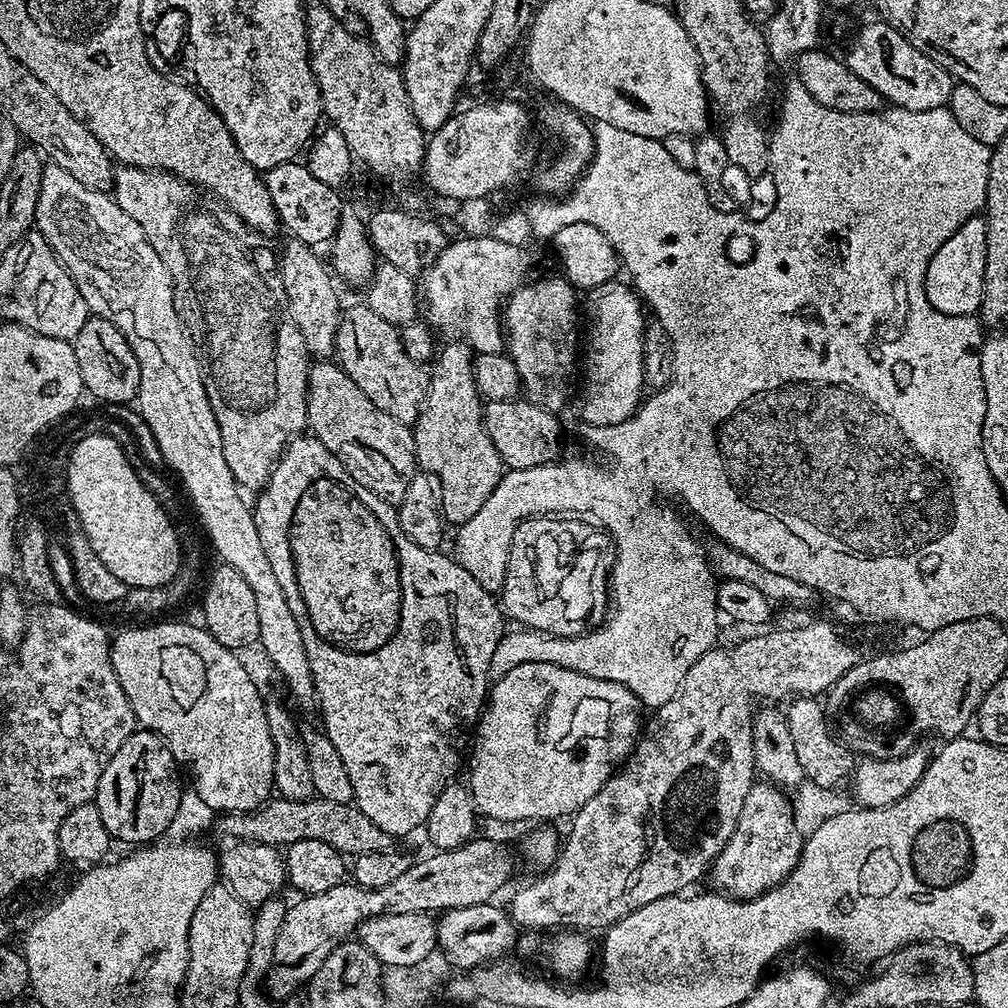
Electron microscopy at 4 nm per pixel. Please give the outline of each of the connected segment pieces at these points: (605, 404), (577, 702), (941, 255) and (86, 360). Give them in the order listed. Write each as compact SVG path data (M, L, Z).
M619 279L607 280L602 286L591 289L587 293L588 296L588 316L586 312L586 324L588 320L588 336L586 332L586 344L588 340L588 349L582 352L582 376L584 372L584 389L580 392L580 416L585 420L585 425L597 428L598 426L614 426L618 422L626 422L626 418L630 418L636 413L637 408L642 403L642 397L646 392L644 382L644 329L646 327L646 319L644 320L645 305L642 303L641 297L627 283L620 284Z
M522 662L522 666L514 666L506 675L499 677L491 685L486 696L486 707L480 713L479 721L474 729L474 743L470 748L470 760L472 756L472 773L466 779L467 787L472 793L472 801L477 809L484 812L492 820L536 820L532 822L556 822L559 816L571 817L602 786L612 777L612 773L632 755L632 749L636 747L637 739L642 731L642 705L640 699L626 686L618 682L606 682L602 678L590 678L586 674L578 674L574 670L568 670L565 666L554 666L550 662Z
M977 214L967 220L942 246L938 246L938 254L930 258L930 266L926 270L926 298L934 310L951 316L970 316L979 313L980 304L984 300L984 275L986 274L986 226L987 219Z
M89 315L88 321L78 330L75 340L71 341L74 358L78 358L78 370L82 374L87 395L105 400L108 406L127 405L135 401L140 385L140 363L134 358L130 342L109 320Z

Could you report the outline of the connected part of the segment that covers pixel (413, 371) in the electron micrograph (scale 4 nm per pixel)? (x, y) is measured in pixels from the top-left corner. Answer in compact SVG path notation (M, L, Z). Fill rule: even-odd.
M367 303L345 307L337 326L334 356L345 374L354 378L358 390L362 390L375 406L398 422L415 425L428 394L430 376L420 362L412 361L406 354L397 325L386 322L386 318Z

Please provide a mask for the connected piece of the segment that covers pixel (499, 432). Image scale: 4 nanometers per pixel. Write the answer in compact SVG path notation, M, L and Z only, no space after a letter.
M527 398L489 400L484 404L484 425L498 450L500 461L509 469L553 463L561 455L560 418L549 408L538 406Z

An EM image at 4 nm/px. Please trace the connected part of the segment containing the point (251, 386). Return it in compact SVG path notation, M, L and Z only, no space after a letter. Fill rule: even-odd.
M117 167L114 172L114 199L118 206L122 206L122 210L126 210L126 214L130 214L130 218L134 218L134 222L138 222L138 226L142 226L150 246L154 246L158 258L162 258L162 262L170 274L174 290L174 306L180 314L180 319L184 322L189 337L198 345L198 352L202 357L204 385L208 401L214 410L214 418L218 422L218 430L222 438L222 454L226 458L226 466L230 466L230 474L234 474L236 483L240 485L241 489L248 491L249 488L252 494L259 493L260 489L268 483L270 474L275 470L284 449L309 427L307 394L310 355L306 342L303 341L302 333L288 308L281 269L278 267L278 252L277 250L275 252L270 245L264 244L265 237L249 228L244 223L244 219L238 214L234 214L234 210L226 207L221 200L174 174L159 172L157 168Z

